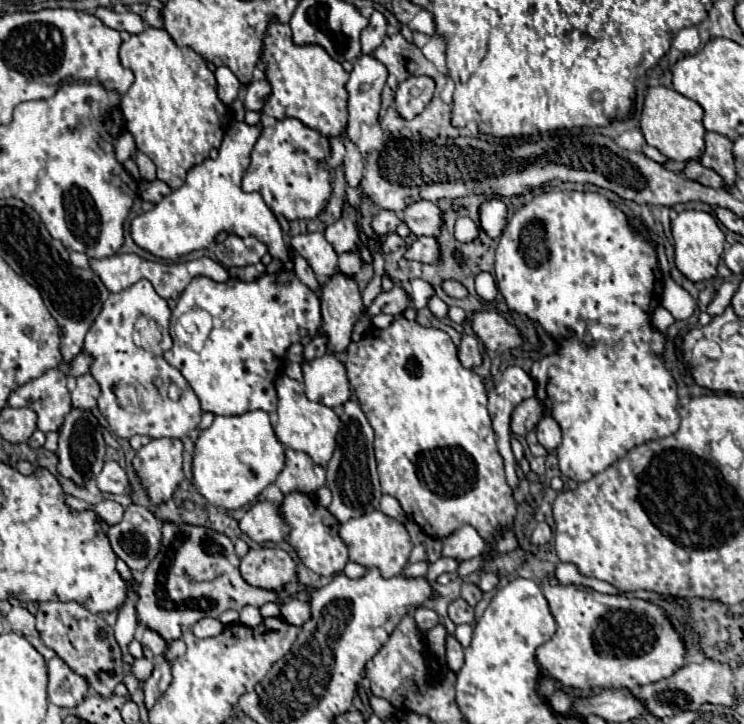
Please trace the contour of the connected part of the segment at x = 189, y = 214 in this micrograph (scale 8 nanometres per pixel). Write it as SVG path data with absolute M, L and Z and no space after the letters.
M232 124L222 140L224 144L220 146L218 160L206 160L198 166L192 166L182 188L162 198L162 202L150 212L144 212L132 220L134 242L158 258L176 260L194 250L208 248L220 232L238 234L240 238L254 236L266 244L272 258L280 258L284 268L292 270L286 240L274 212L266 206L258 192L248 194L242 190L242 178L250 164L250 152L260 132L262 124Z

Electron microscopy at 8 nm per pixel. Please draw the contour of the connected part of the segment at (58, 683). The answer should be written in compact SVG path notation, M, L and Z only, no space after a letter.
M54 656L48 662L48 700L62 708L78 706L88 692L86 678L78 676L66 662Z

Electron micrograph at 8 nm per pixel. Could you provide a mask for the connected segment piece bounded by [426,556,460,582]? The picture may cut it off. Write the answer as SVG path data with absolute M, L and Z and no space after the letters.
M438 558L434 564L430 564L430 570L428 570L428 580L430 582L434 582L440 574L444 574L444 572L456 572L458 570L458 566L460 566L460 560L456 560L456 558Z

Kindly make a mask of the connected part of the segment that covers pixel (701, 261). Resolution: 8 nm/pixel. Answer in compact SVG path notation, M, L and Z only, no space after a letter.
M684 210L672 220L672 238L674 238L674 260L678 270L692 282L712 280L716 276L716 266L724 254L724 232L718 228L716 220L702 210Z

